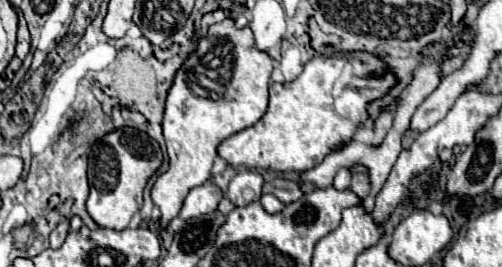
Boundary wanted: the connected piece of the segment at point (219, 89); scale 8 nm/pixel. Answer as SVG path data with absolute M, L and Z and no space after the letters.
M226 18L220 24L214 24L208 36L198 42L198 50L192 52L192 56L182 64L168 92L166 112L164 112L164 138L170 156L170 168L162 176L158 176L152 188L152 200L160 208L162 228L166 228L170 220L174 220L180 214L184 198L192 188L210 182L212 164L218 158L218 144L224 138L256 124L264 116L268 108L268 84L270 84L272 68L274 68L274 60L266 52L258 52L254 48L252 30L248 26L236 28L234 20L230 18Z

